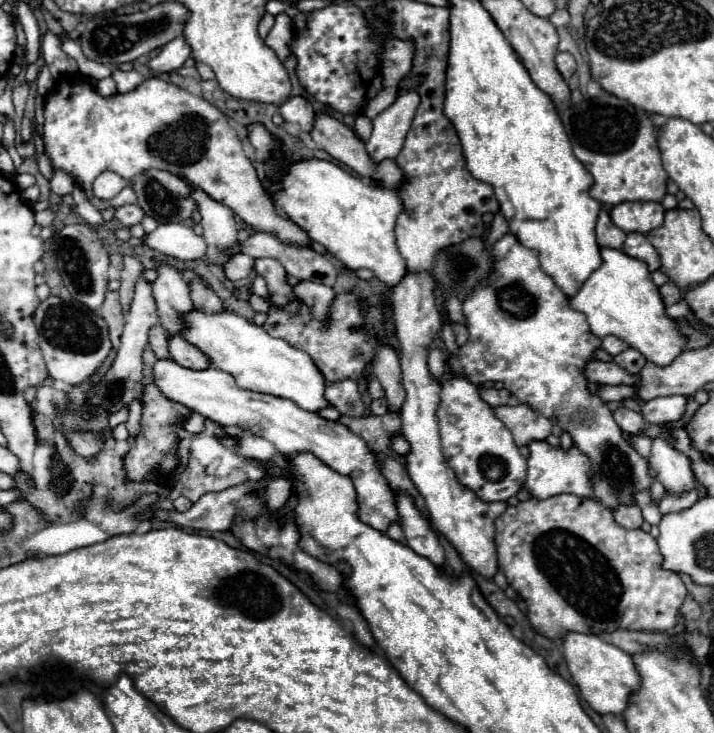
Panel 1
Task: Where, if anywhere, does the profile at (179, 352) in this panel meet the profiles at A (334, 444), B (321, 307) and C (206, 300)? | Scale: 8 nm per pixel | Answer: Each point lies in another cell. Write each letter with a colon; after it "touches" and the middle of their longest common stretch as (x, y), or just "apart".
A: touches (187, 367)
B: apart
C: apart

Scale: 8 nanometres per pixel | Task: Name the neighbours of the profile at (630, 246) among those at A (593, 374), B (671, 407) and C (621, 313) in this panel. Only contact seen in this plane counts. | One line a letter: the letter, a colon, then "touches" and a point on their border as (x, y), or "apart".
A: apart
B: apart
C: touches (637, 258)

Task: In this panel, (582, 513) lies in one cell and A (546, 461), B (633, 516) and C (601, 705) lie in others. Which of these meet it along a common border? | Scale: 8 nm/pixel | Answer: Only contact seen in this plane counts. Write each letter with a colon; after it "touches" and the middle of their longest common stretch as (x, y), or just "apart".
A: touches (564, 493)
B: touches (620, 525)
C: touches (580, 632)

